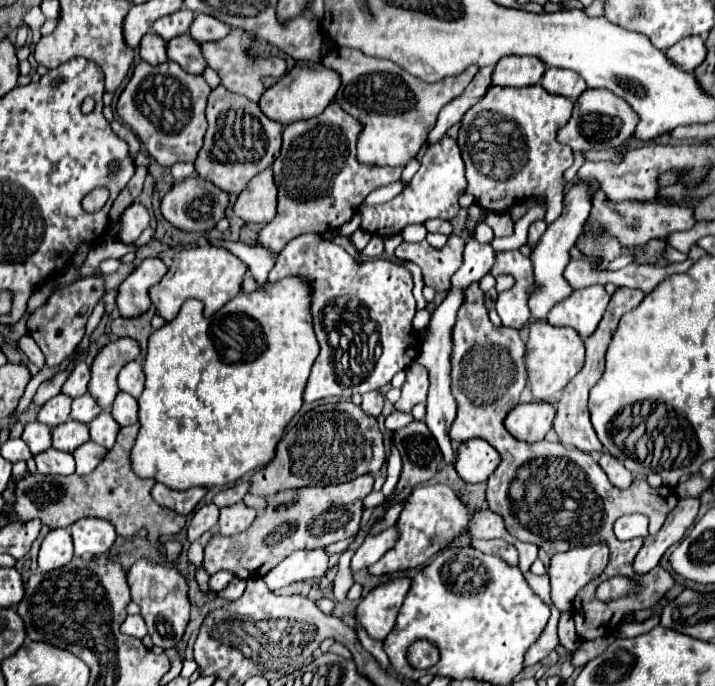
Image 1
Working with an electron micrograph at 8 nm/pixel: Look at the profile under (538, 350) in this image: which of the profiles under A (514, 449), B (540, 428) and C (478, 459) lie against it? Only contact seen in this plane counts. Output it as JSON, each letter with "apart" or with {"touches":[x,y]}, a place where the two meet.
{"A":{"touches":[525,362]},"B":{"touches":[541,400]},"C":"apart"}

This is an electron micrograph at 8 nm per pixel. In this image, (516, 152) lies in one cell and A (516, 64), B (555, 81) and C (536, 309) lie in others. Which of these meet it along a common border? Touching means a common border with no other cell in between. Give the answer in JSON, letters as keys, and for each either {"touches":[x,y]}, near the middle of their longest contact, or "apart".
{"A":{"touches":[515,87]},"B":{"touches":[555,93]},"C":{"touches":[562,210]}}

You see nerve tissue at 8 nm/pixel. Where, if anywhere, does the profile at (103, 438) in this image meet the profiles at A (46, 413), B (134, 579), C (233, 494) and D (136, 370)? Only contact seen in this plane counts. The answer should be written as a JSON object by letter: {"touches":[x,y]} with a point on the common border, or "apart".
{"A":"apart","B":"apart","C":"apart","D":"apart"}

